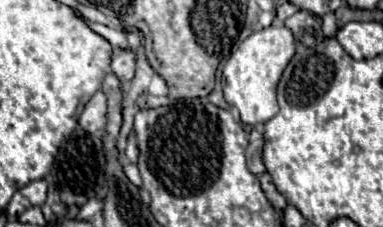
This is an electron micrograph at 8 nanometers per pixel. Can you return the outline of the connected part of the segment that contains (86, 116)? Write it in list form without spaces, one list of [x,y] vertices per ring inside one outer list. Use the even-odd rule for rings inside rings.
[[[95,92],[79,116],[79,126],[87,132],[101,130],[105,126],[105,112],[107,112],[107,98],[103,96],[103,92]]]

